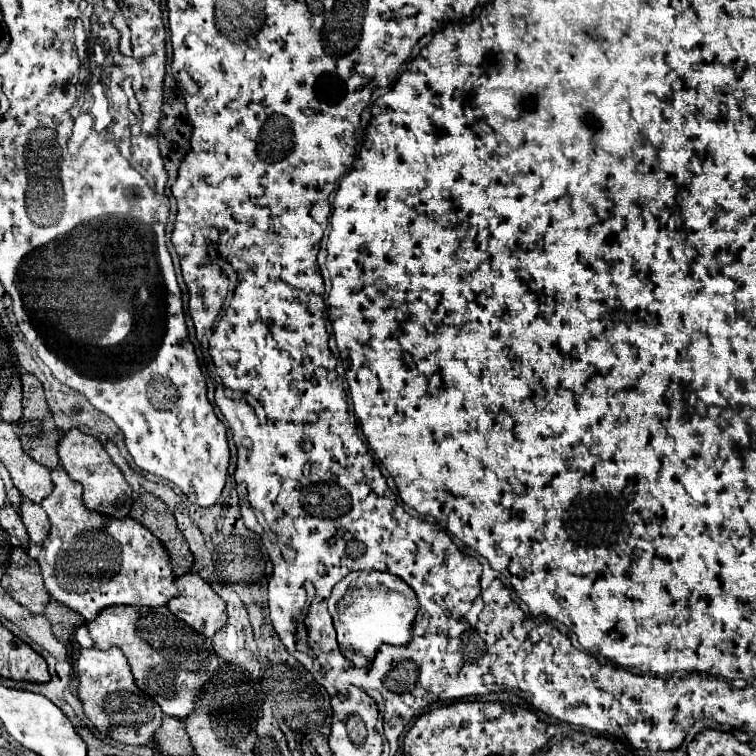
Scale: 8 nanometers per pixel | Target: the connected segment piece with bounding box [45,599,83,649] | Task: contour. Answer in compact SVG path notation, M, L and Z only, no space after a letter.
M51 599L51 603L45 607L45 617L49 619L53 627L53 635L67 647L73 649L75 643L75 631L81 627L83 619L79 619L79 613L71 611L63 603L57 603Z

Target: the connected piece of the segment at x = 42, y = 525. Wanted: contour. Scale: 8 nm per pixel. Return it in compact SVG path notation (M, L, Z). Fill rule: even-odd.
M23 501L21 517L23 517L23 523L27 527L31 541L41 545L45 541L45 537L49 535L49 517L43 511L43 507L37 503L31 503L31 501Z

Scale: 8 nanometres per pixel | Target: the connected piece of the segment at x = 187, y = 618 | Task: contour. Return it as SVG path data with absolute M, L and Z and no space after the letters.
M197 573L175 579L179 595L167 605L173 615L205 637L213 637L227 621L227 605Z

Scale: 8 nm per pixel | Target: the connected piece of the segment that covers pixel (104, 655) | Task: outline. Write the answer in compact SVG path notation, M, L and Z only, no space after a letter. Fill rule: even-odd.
M81 649L77 659L77 675L83 711L99 733L125 745L153 743L153 735L163 721L163 711L149 695L137 687L131 665L121 649Z

